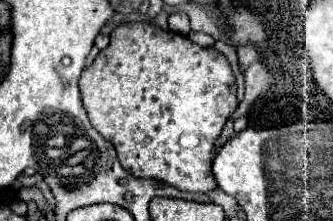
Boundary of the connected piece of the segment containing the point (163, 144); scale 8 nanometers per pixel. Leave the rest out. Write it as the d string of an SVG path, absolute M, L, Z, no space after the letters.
M123 23L119 25L113 33L111 33L111 43L97 55L95 63L91 67L87 67L79 79L79 89L81 89L81 97L83 97L83 105L87 109L89 121L91 125L107 139L113 143L113 147L117 149L117 157L121 161L121 165L133 173L135 177L149 177L149 179L159 179L165 181L167 185L173 185L177 189L183 191L199 191L199 193L207 193L211 189L215 189L215 177L211 173L211 151L213 151L213 143L219 137L225 121L229 119L229 115L237 109L237 87L235 87L235 77L233 71L227 63L227 59L213 47L205 49L197 43L193 43L187 35L175 33L175 31L165 31L161 27L157 27L155 23Z

